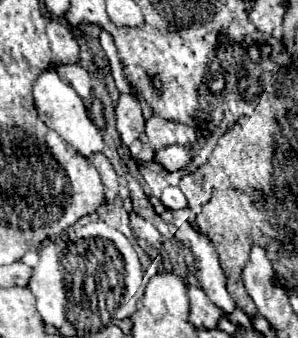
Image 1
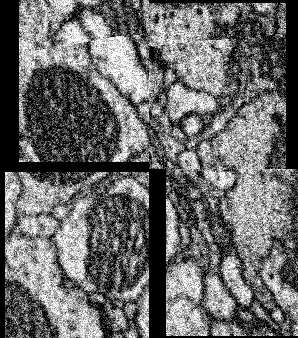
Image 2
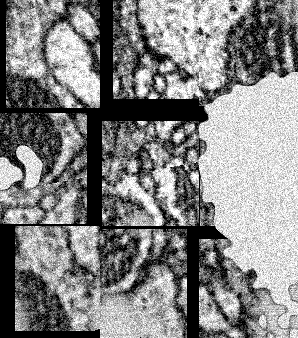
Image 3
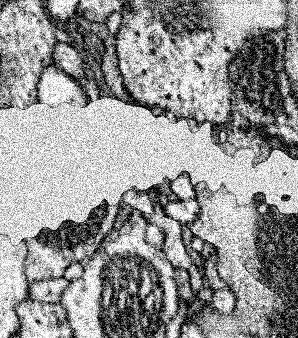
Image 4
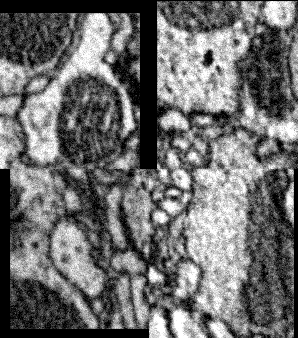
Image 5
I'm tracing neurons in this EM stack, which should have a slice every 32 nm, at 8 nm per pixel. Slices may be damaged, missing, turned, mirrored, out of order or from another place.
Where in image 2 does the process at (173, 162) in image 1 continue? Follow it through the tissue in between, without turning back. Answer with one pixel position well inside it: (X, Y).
(191, 127)

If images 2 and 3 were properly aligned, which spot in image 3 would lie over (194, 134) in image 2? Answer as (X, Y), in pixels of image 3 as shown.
(182, 143)

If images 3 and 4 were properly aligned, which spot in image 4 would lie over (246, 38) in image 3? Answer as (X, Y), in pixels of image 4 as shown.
(243, 68)

